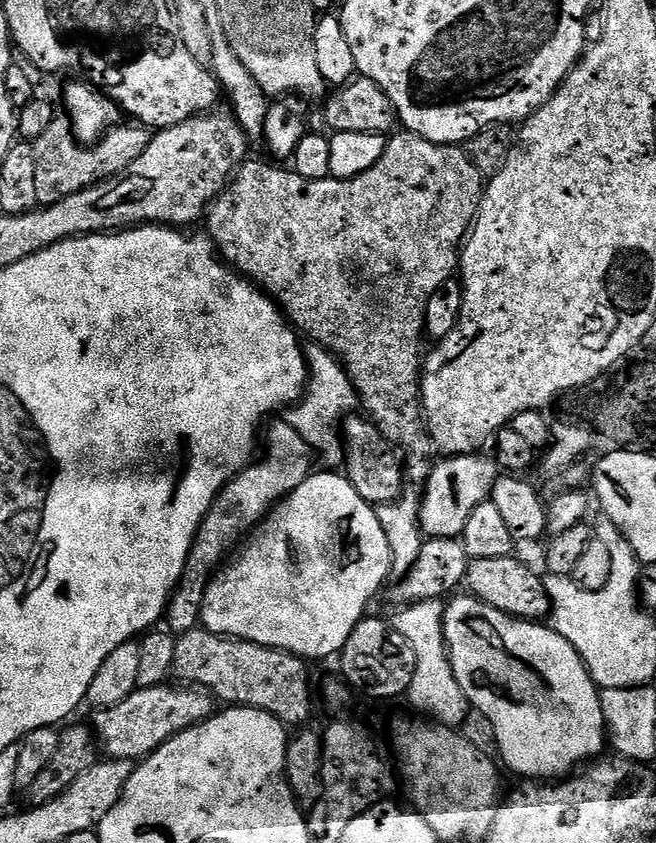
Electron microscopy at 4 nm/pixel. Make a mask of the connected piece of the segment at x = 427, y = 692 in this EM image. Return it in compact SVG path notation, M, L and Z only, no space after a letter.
M439 603L413 604L405 607L398 621L400 633L410 637L416 651L416 669L414 682L409 686L407 695L412 696L414 703L433 712L439 723L444 726L457 726L470 713L470 705L464 696L462 686L452 673L452 663L448 661L448 649L444 646L444 634L441 631L442 608Z

